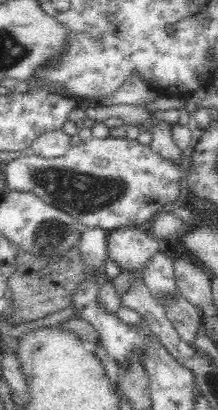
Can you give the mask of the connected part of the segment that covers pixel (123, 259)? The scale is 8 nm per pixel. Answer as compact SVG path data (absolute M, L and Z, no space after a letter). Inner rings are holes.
M122 225L107 232L108 257L119 263L121 269L140 273L142 263L163 248L141 225Z

